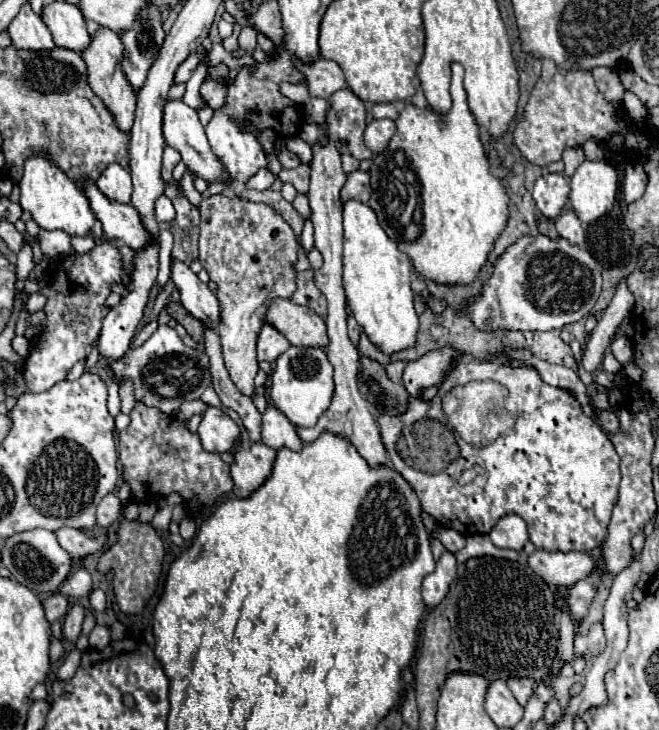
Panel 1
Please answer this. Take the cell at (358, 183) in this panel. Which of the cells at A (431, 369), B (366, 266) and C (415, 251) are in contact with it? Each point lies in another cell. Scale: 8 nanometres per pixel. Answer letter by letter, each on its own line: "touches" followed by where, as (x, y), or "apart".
A: apart
B: touches (355, 200)
C: touches (370, 187)

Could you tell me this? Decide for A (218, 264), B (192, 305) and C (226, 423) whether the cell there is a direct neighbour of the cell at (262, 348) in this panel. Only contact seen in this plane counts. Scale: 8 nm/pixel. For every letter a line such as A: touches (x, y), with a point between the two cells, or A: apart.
A: touches (255, 344)
B: apart
C: apart

